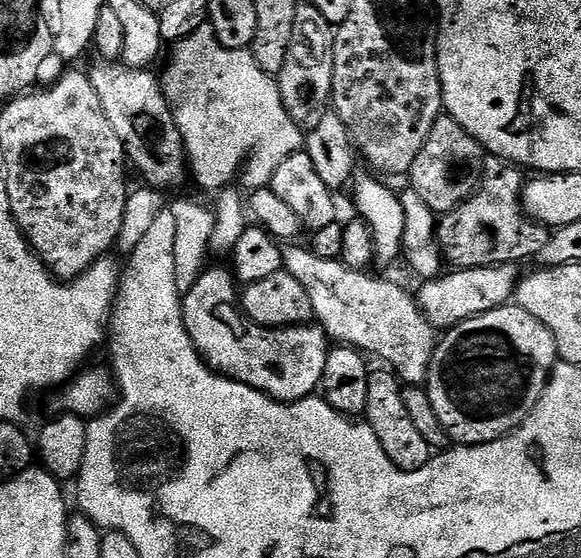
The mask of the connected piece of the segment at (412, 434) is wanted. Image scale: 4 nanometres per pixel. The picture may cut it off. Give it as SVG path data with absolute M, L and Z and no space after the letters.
M383 370L373 371L368 378L368 389L366 390L366 410L363 415L366 423L374 430L378 442L384 453L390 458L390 462L396 468L404 472L413 472L422 466L426 466L434 455L434 449L418 434L409 411L406 410L404 401L404 388L395 372Z

